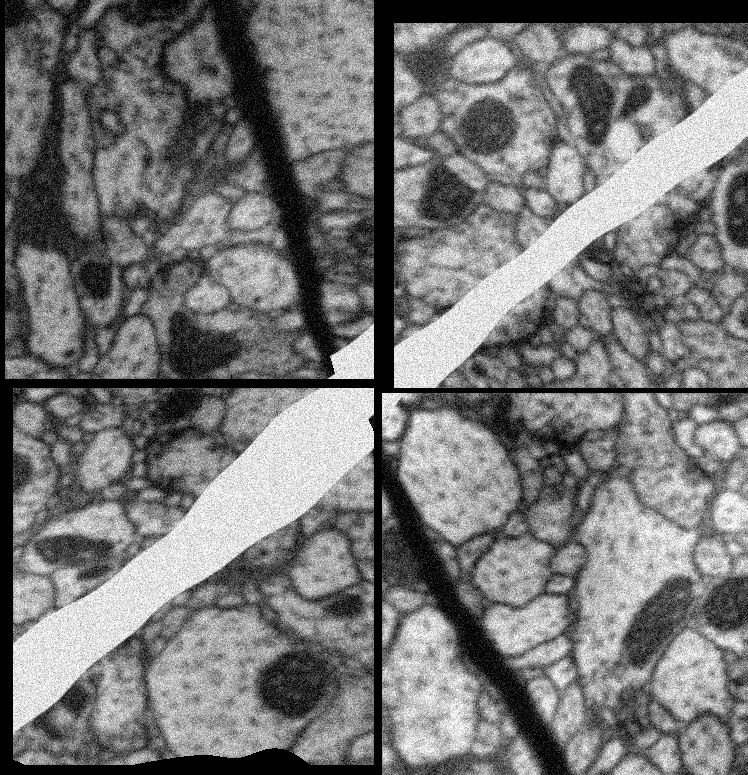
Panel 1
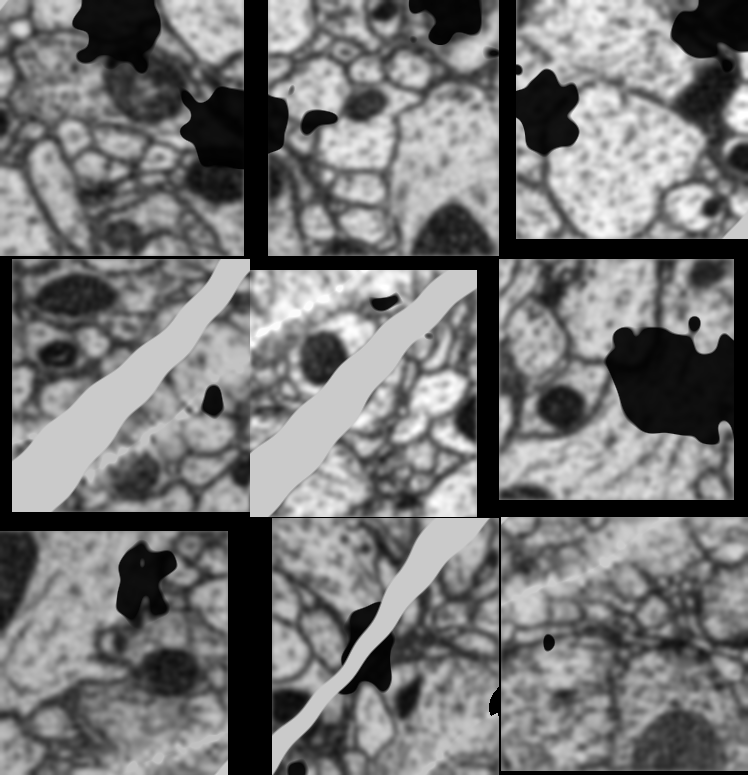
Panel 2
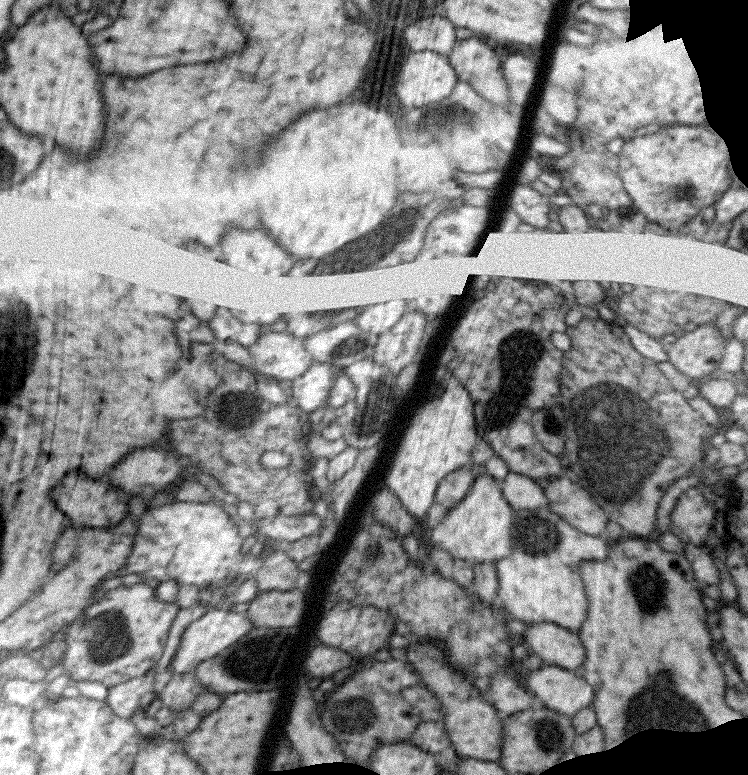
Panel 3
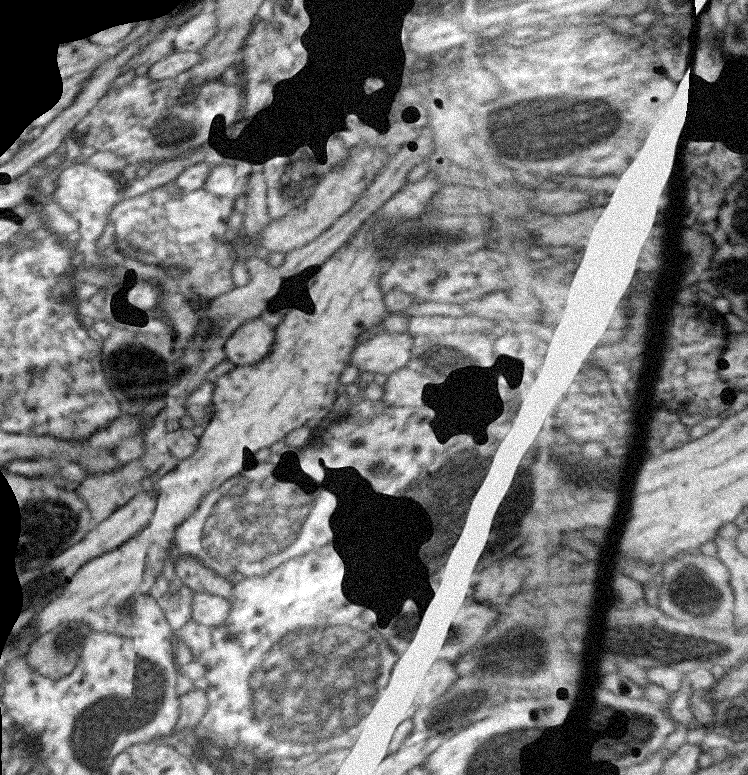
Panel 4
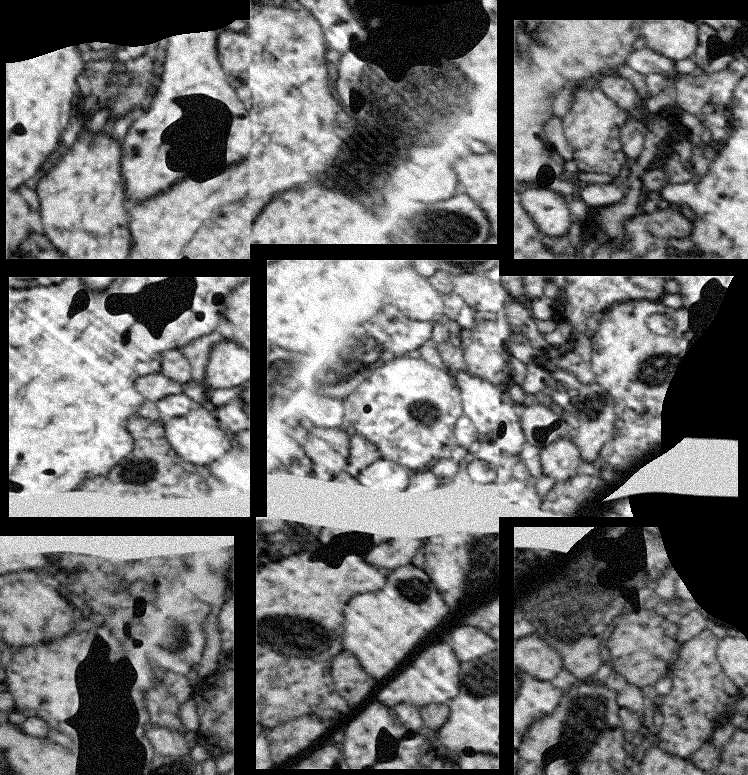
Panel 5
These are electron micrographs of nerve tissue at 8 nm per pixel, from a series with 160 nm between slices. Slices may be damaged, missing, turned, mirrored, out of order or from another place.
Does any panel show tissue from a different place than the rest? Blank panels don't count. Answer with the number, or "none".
4

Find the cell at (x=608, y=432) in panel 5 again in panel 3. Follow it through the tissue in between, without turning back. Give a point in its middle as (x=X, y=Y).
(x=628, y=223)

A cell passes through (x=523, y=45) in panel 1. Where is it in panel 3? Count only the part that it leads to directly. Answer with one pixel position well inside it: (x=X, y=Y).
(x=475, y=64)

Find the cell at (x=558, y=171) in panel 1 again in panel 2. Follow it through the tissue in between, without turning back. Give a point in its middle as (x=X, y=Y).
(x=373, y=721)

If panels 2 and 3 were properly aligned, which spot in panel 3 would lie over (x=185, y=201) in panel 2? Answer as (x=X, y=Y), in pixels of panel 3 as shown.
(x=406, y=673)

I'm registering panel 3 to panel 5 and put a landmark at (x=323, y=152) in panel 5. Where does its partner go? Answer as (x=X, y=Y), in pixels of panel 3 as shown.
(x=340, y=77)

